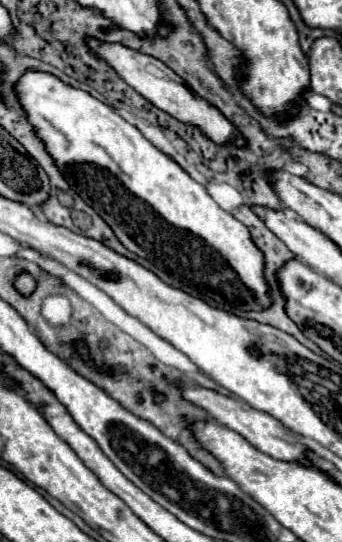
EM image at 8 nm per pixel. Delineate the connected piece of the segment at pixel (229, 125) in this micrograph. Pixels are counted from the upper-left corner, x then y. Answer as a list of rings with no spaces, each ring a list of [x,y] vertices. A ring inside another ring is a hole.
[[[88,39],[88,47],[102,57],[108,65],[112,65],[116,69],[116,73],[130,85],[134,87],[144,99],[148,99],[152,105],[156,105],[158,109],[166,111],[168,115],[172,115],[174,119],[188,123],[192,127],[200,127],[200,131],[204,131],[204,135],[208,135],[208,139],[212,139],[216,145],[220,143],[228,143],[228,139],[232,139],[232,143],[244,143],[244,139],[240,139],[240,135],[236,135],[236,127],[232,121],[228,121],[224,115],[220,115],[220,111],[216,111],[216,107],[212,107],[210,103],[204,103],[204,99],[200,99],[172,69],[168,69],[162,61],[142,55],[138,51],[126,49],[118,43],[100,43],[96,39]]]

